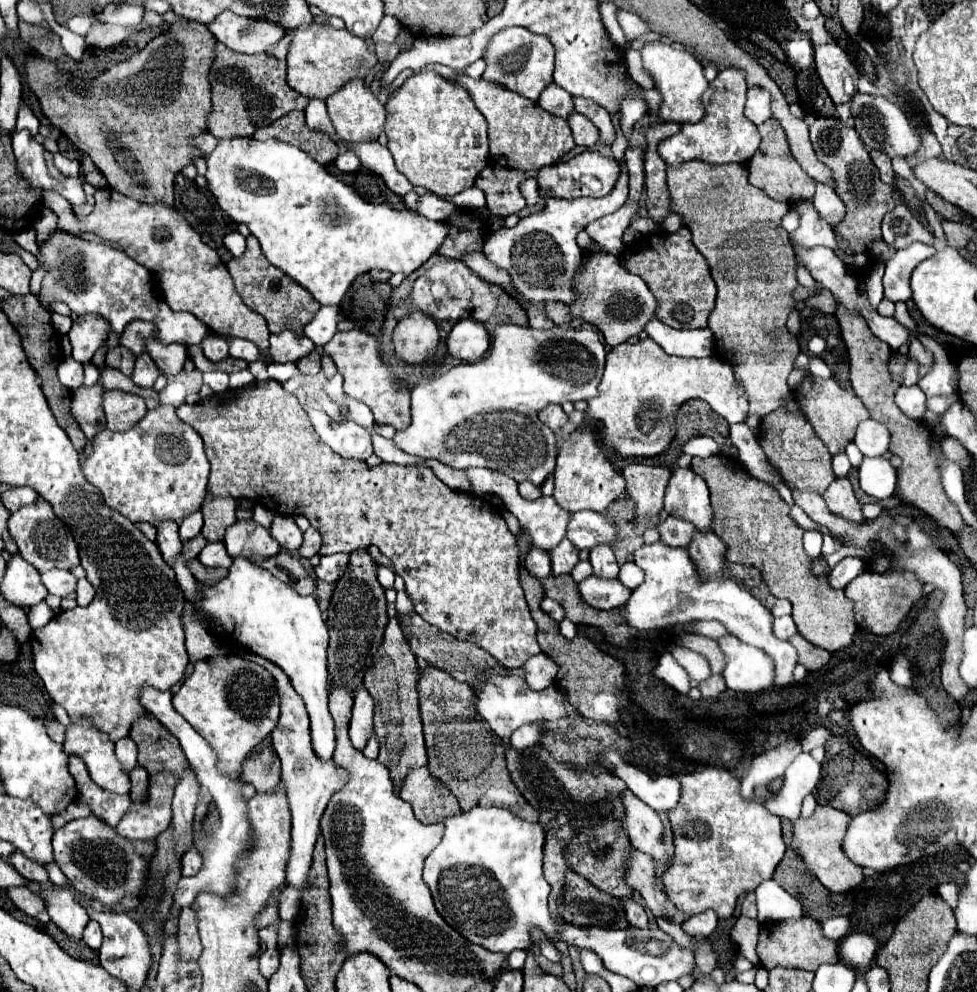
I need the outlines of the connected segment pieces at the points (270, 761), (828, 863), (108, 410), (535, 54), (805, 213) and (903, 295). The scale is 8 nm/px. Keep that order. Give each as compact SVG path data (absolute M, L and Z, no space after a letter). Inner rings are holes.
M262 745L262 749L254 749L242 763L240 779L254 785L256 791L272 791L280 781L280 759L274 747Z
M818 805L812 817L808 817L808 819L798 817L796 821L792 821L792 835L798 841L796 855L804 861L804 865L808 867L808 873L812 877L816 877L832 893L844 893L848 889L854 889L864 879L862 867L852 863L850 859L846 859L846 855L840 847L850 819L852 817L840 809L834 809L830 805Z
M104 391L102 409L110 431L128 431L146 413L144 399L126 391Z
M508 27L496 33L486 47L484 59L486 59L486 71L482 77L486 81L502 85L504 89L516 91L518 95L530 101L536 101L540 93L552 83L554 45L550 43L548 37L534 35L524 27Z
M798 199L796 203L790 205L790 209L798 211L800 215L800 227L792 235L796 243L804 247L816 247L816 245L824 245L830 249L838 247L832 227L828 227L828 223L824 223L824 219L816 215L812 199Z
M912 243L906 249L896 251L888 261L886 261L886 273L884 273L884 297L898 303L898 301L908 301L912 291L910 291L910 273L918 263L934 255L934 247L924 245L924 243Z

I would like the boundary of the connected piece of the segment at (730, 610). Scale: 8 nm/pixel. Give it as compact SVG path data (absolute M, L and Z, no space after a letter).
M664 543L642 545L634 551L634 561L644 569L646 581L632 591L632 597L622 607L628 625L640 631L658 631L668 625L682 625L688 621L720 621L732 635L744 643L760 647L774 661L774 685L792 683L792 671L798 663L796 649L790 643L774 637L772 613L754 595L750 595L750 591L742 589L726 575L700 581L688 551L674 549Z

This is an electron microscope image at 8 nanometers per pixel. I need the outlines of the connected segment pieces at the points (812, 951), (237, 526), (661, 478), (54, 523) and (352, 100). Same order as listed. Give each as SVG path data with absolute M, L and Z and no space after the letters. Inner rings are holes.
M802 917L798 921L788 919L782 923L764 923L760 925L760 937L758 937L758 957L762 967L768 971L774 967L788 967L788 969L804 969L804 971L816 971L822 963L836 963L838 957L838 943L830 941L822 935L822 927L818 921L810 917Z
M238 519L232 527L228 527L224 545L232 559L246 557L252 563L268 559L280 551L280 545L268 535L268 529L258 525L254 519Z
M628 463L622 471L626 479L626 499L634 503L634 519L652 519L664 509L664 489L670 469L648 463Z
M38 499L36 503L26 505L18 509L16 513L12 513L8 519L8 529L10 529L12 539L18 545L20 555L28 563L32 563L40 573L48 569L70 569L72 565L80 563L78 547L70 529L54 515L52 507L44 499Z
M352 79L348 85L344 85L340 91L336 91L334 95L330 95L326 99L328 105L328 115L330 121L336 129L336 133L350 143L360 143L360 141L376 141L378 135L384 129L386 123L386 109L384 105L376 99L376 95L372 91L366 89L364 81L360 83L360 79Z

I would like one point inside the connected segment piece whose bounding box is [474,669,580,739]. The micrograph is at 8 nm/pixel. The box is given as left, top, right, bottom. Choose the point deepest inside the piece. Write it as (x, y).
(505, 701)

